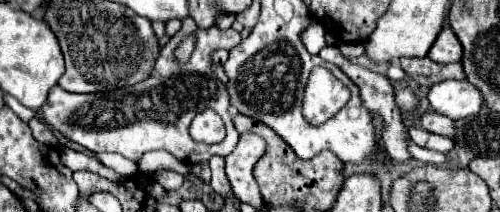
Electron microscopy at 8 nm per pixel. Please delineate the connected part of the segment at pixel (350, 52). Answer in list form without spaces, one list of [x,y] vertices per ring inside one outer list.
[[[338,44],[338,50],[340,50],[342,56],[348,58],[348,60],[354,60],[354,58],[358,58],[360,54],[364,54],[364,46],[362,46],[362,44]]]

